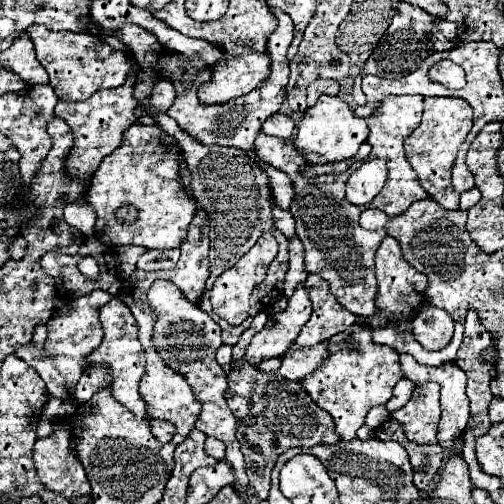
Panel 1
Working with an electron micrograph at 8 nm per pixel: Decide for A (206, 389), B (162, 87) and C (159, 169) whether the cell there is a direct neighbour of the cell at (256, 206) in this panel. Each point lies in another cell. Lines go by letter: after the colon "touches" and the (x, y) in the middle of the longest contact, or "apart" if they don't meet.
A: touches (204, 311)
B: touches (159, 112)
C: touches (170, 136)

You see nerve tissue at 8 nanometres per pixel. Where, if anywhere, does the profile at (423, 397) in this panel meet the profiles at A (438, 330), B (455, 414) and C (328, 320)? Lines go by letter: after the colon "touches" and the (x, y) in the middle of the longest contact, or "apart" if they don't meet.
A: apart
B: touches (439, 403)
C: apart

